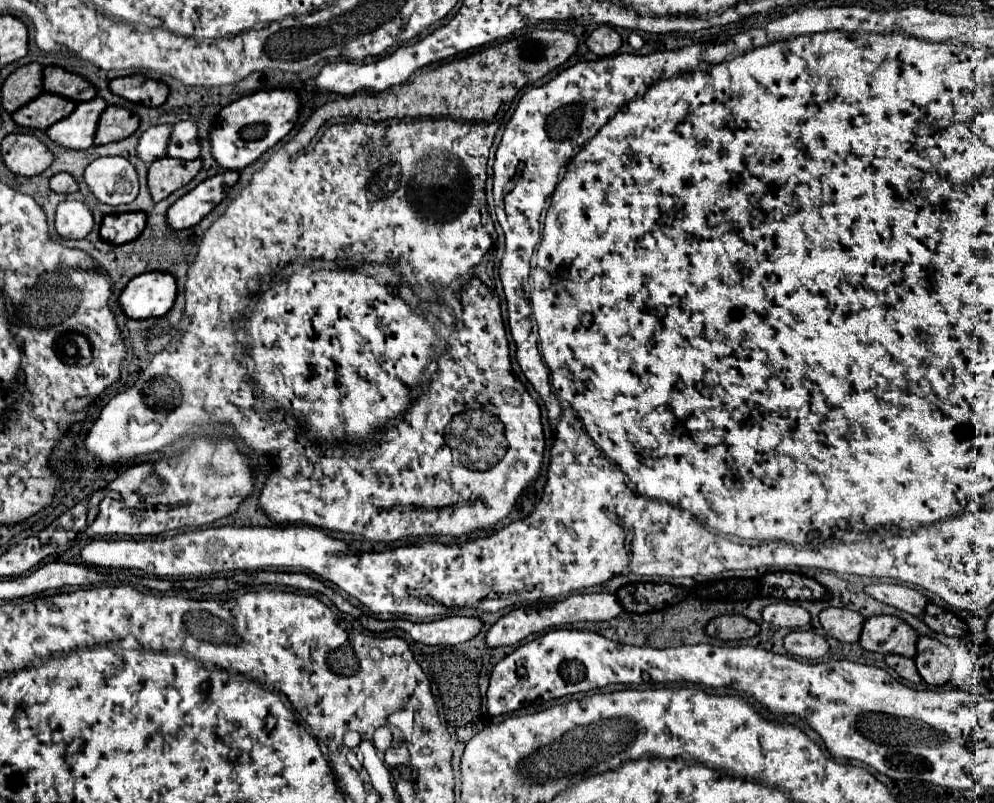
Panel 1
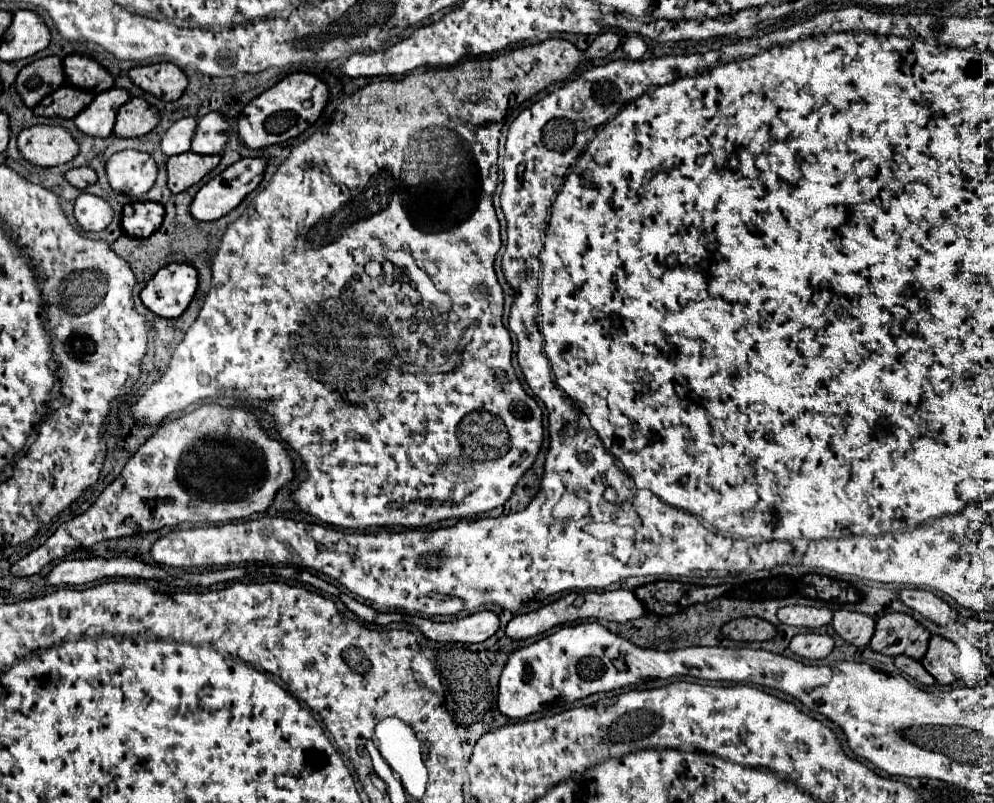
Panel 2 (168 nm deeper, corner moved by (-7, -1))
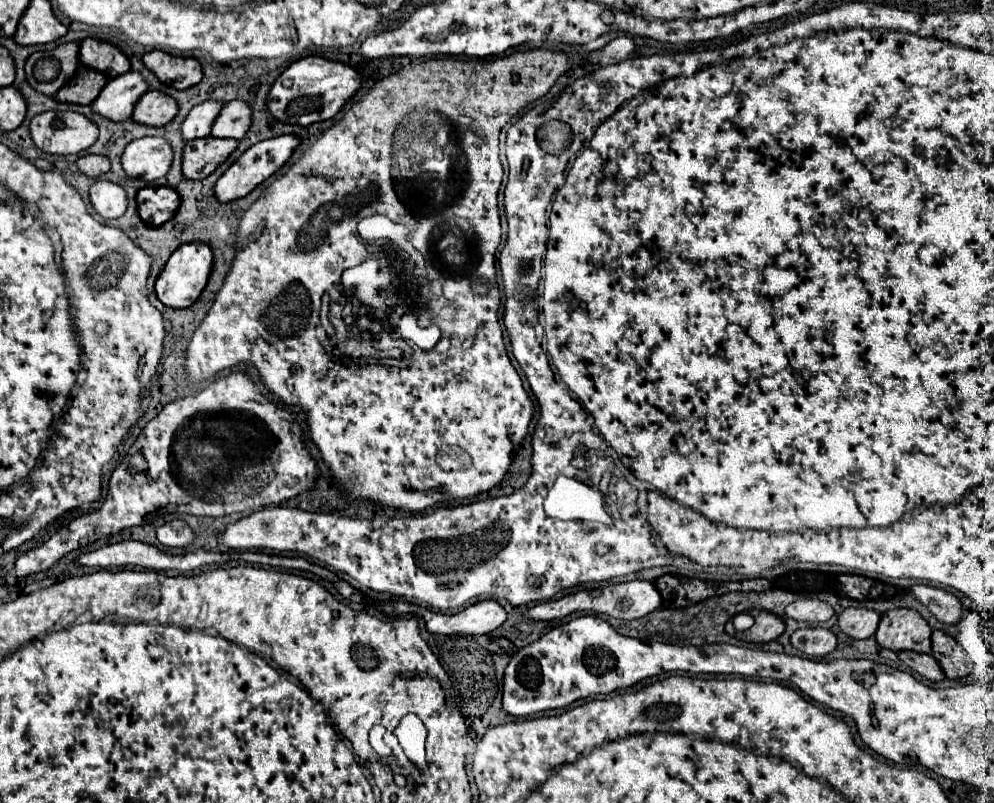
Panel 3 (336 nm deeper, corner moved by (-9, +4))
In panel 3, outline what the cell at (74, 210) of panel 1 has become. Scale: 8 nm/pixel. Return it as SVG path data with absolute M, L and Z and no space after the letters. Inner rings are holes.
M98 180L90 188L90 200L92 200L96 212L108 220L120 218L128 208L128 198L126 198L124 188L116 182L108 182L108 180Z

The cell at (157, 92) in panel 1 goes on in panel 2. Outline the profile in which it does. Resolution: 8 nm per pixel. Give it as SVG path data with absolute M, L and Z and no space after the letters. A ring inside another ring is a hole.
M172 63L134 67L128 71L128 77L142 91L152 93L162 101L176 101L188 85L186 75Z

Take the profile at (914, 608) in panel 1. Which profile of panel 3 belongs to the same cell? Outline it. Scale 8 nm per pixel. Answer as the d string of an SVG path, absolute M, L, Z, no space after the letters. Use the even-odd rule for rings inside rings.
M916 584L912 586L912 594L918 602L922 602L940 622L944 624L958 624L962 618L962 604L960 600L942 588Z

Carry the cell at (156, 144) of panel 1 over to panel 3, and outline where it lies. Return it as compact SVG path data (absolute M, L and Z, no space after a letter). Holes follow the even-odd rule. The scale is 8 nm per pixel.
M208 100L190 110L182 124L182 136L184 140L194 140L194 138L204 138L212 130L212 122L220 114L224 102L220 100Z

